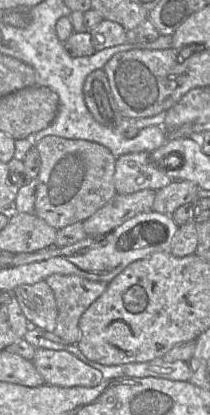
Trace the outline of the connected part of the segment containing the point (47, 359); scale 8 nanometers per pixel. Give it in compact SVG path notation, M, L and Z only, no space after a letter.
M36 348L31 362L45 384L59 387L95 387L103 381L99 370L67 351Z

